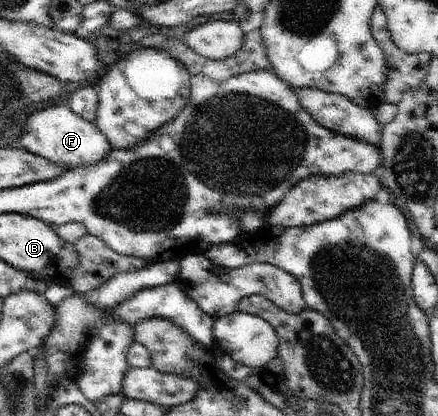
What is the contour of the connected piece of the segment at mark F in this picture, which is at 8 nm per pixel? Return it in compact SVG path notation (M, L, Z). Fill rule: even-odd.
M54 105L42 111L34 111L34 115L28 115L26 125L22 127L20 133L22 135L17 135L17 139L23 149L34 155L40 155L52 163L68 167L68 170L96 165L102 159L106 159L106 155L112 150L110 142L94 123L64 105Z

